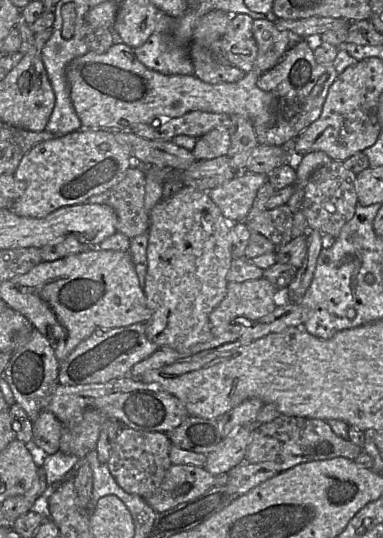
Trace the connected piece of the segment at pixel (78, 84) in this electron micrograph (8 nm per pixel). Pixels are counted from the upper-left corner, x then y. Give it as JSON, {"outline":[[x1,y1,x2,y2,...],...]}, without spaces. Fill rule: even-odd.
{"outline":[[253,19,252,33,257,44,257,56,251,71,234,83,208,84,192,75,164,75,145,67,137,59,134,50,124,43,113,44,105,53,92,51,73,59,66,68,70,86,70,96,75,112,84,129,104,129,109,131,130,131,139,123,177,118,191,111,203,111,226,115,242,115,254,126,271,126,276,120,277,99,272,93,257,86,258,78,275,67,287,50,300,38,287,30,278,29,274,22,266,19]]}

